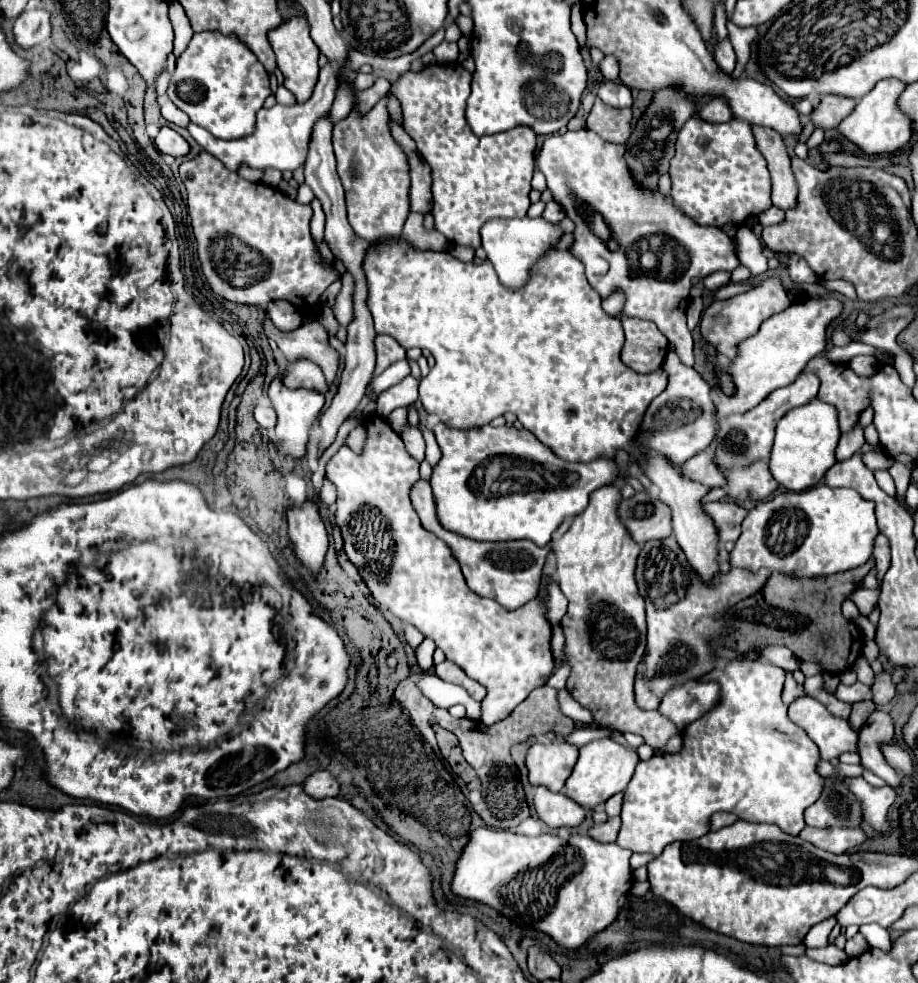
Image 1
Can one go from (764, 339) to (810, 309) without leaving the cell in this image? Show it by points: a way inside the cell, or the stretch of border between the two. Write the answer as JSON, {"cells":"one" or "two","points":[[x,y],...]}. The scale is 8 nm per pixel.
{"cells":"one","points":[[787,324]]}

